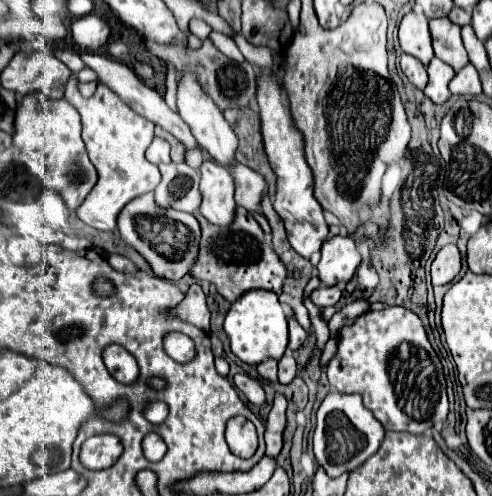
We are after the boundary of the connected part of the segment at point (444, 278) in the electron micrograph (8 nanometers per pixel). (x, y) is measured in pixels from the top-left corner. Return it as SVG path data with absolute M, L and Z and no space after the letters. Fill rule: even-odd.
M446 245L432 261L432 285L446 285L460 273L460 253L456 245Z

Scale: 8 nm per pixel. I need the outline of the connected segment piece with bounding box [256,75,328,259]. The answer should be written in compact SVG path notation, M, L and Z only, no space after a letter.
M266 75L258 79L258 93L256 93L258 113L262 121L262 137L264 137L264 149L268 155L268 161L278 175L276 183L276 197L274 197L274 209L282 217L288 233L288 241L294 247L294 251L306 259L310 259L314 253L320 251L322 243L328 237L328 225L322 215L320 203L312 195L312 171L304 159L304 141L298 129L294 127L294 121L290 117L290 111L286 109L284 101L284 89L276 83L272 75Z

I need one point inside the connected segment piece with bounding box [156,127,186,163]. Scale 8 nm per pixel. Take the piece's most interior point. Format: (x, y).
(178, 150)

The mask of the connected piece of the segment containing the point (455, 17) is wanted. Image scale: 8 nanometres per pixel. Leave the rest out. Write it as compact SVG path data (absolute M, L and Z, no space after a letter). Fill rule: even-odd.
M454 7L450 13L448 13L448 19L456 25L468 25L470 23L470 13L460 9L460 7Z

